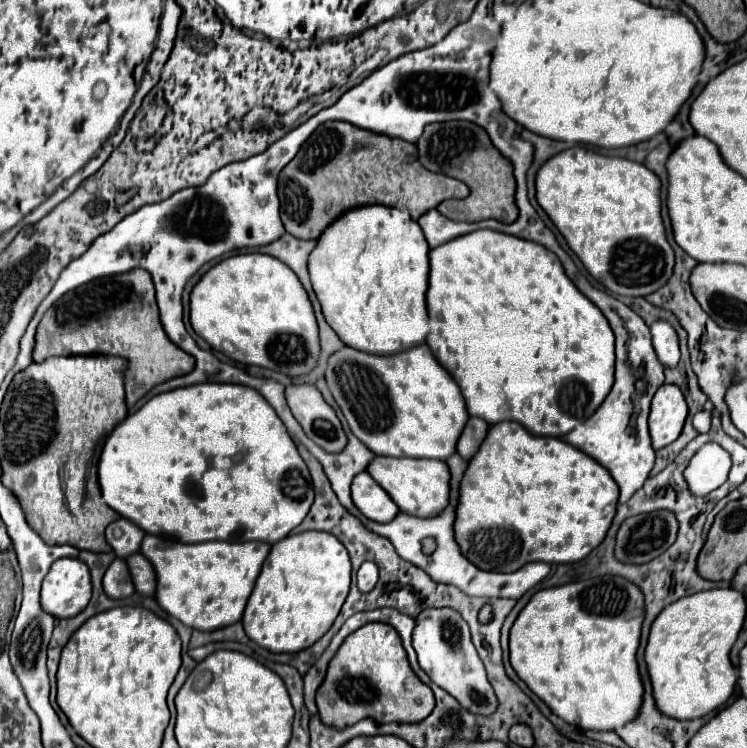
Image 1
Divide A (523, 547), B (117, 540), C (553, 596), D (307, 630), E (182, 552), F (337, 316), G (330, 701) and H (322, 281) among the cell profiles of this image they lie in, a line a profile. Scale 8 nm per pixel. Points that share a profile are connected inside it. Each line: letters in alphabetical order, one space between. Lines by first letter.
A
B
C
D
E
F H
G

